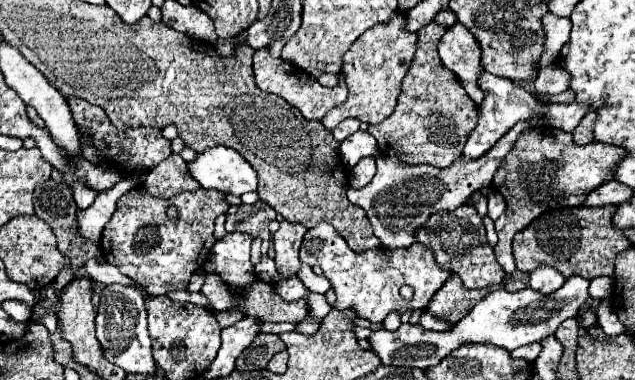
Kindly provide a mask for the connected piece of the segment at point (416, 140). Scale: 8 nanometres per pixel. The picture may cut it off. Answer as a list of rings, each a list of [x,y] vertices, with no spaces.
[[[430,23],[418,31],[416,55],[402,81],[394,113],[382,123],[368,127],[368,133],[378,141],[382,155],[394,155],[406,163],[428,163],[434,167],[450,167],[452,161],[462,155],[464,143],[478,123],[478,113],[476,103],[438,57],[438,43],[444,33],[446,27],[440,23]]]

